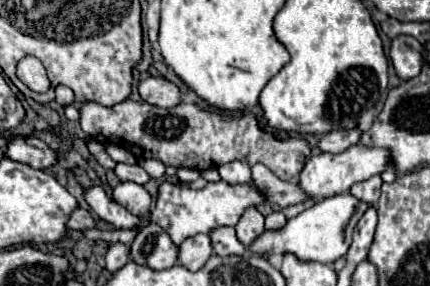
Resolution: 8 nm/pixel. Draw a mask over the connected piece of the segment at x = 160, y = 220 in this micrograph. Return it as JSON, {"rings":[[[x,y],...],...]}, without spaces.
{"rings":[[[217,181],[217,183],[207,183],[203,189],[185,189],[173,183],[163,183],[159,187],[159,197],[157,205],[151,213],[151,223],[157,223],[169,231],[173,243],[181,245],[185,239],[197,235],[197,233],[211,233],[219,227],[235,227],[241,215],[249,207],[259,207],[265,203],[267,197],[255,187],[253,181],[243,183],[243,185],[231,185],[227,181]]]}

